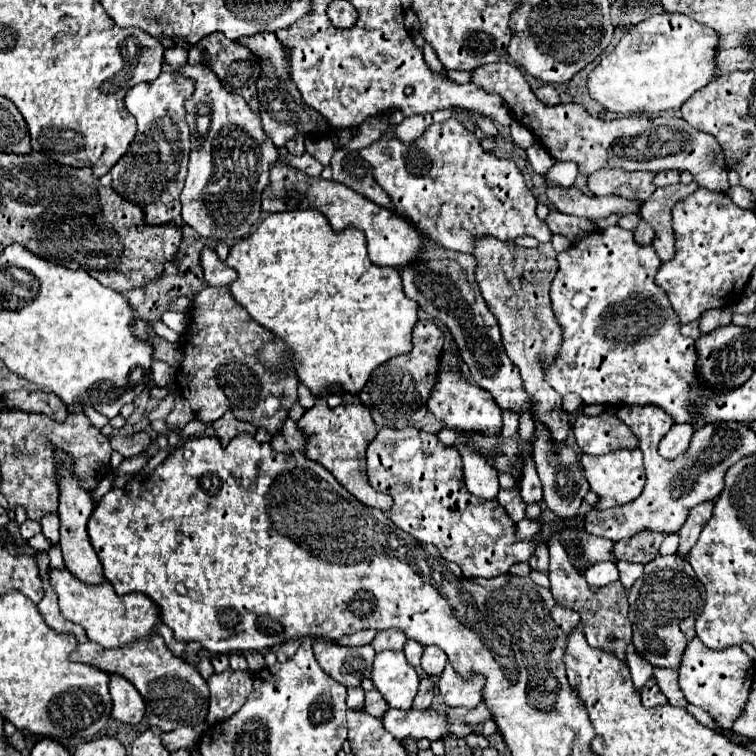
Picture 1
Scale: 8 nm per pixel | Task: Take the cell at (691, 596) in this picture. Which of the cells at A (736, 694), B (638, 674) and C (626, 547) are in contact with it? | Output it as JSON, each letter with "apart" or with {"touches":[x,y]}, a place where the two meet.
{"A":{"touches":[683,651]},"B":{"touches":[641,655]},"C":{"touches":[651,559]}}

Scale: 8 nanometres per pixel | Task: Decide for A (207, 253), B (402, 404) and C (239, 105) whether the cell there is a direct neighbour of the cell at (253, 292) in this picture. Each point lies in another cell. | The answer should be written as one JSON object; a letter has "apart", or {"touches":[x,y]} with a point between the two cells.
{"A":{"touches":[234,269]},"B":{"touches":[389,359]},"C":{"touches":[246,236]}}

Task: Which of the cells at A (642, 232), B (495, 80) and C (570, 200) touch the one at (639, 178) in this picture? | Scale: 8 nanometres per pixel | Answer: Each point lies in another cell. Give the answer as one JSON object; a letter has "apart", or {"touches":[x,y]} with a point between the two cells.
{"A":"apart","B":{"touches":[620,169]},"C":{"touches":[613,195]}}

